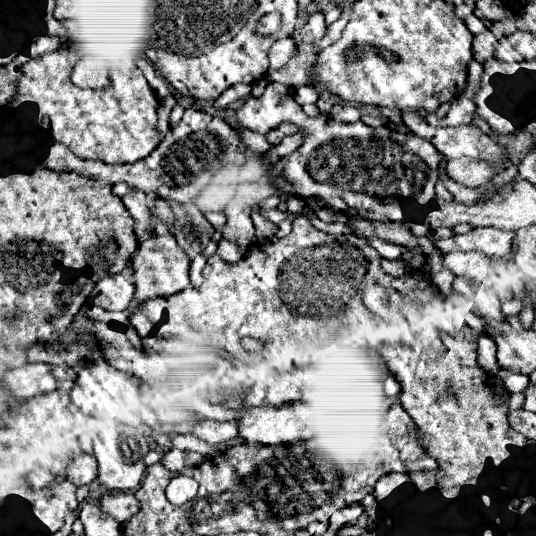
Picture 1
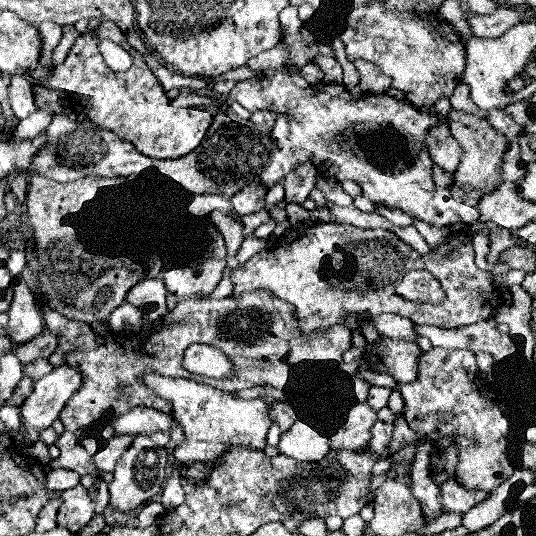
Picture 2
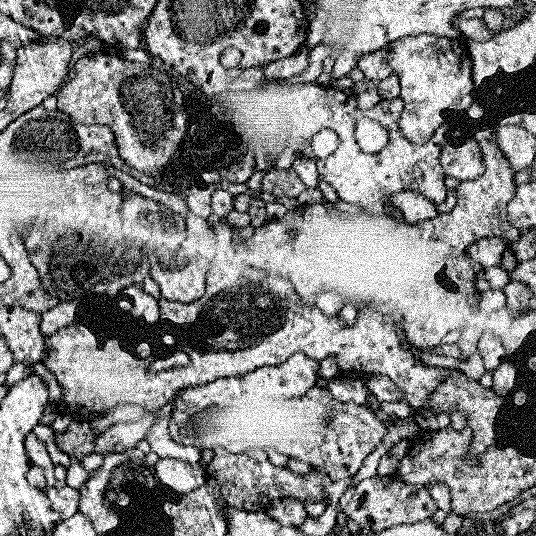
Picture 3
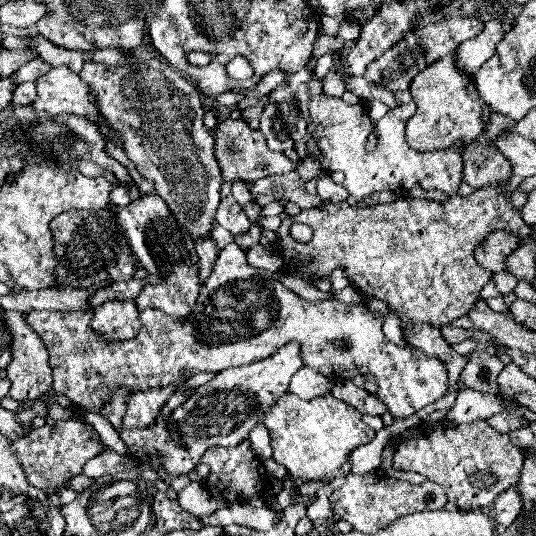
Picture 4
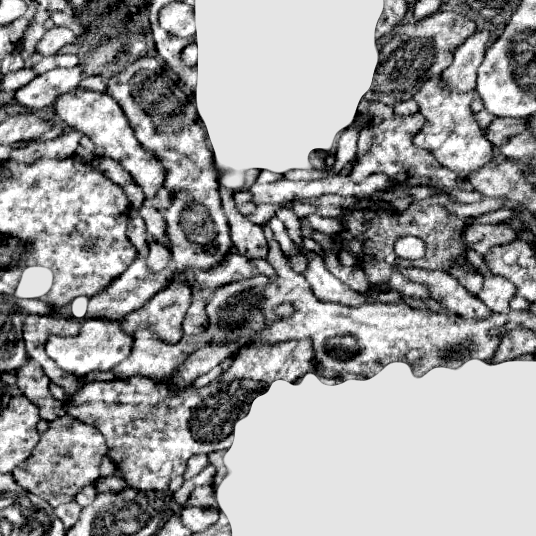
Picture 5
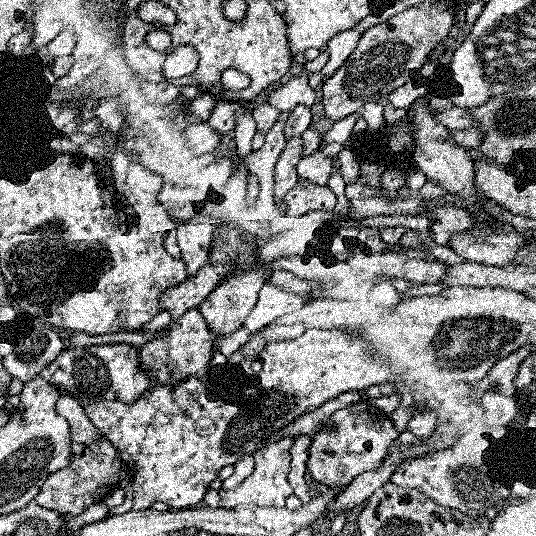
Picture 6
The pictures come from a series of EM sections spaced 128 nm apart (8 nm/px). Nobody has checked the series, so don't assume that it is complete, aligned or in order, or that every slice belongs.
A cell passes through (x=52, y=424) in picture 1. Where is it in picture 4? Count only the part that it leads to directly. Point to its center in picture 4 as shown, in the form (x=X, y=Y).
(x=244, y=314)

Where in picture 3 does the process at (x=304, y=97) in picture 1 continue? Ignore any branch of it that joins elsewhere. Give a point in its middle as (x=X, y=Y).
(x=424, y=1)

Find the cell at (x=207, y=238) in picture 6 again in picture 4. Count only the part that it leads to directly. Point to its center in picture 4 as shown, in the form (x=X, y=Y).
(x=62, y=93)

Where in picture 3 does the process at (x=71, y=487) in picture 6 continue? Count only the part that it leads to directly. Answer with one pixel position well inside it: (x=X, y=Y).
(x=78, y=441)

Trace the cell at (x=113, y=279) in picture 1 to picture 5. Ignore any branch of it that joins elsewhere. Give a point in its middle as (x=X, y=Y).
(x=98, y=347)

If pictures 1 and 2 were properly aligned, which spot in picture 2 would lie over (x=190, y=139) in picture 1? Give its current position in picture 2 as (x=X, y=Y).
(x=231, y=130)

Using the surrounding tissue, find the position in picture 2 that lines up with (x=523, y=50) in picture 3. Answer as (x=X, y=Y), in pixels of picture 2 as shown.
(x=510, y=45)

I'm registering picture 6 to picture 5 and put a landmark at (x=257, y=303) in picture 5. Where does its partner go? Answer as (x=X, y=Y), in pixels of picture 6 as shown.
(x=284, y=312)

